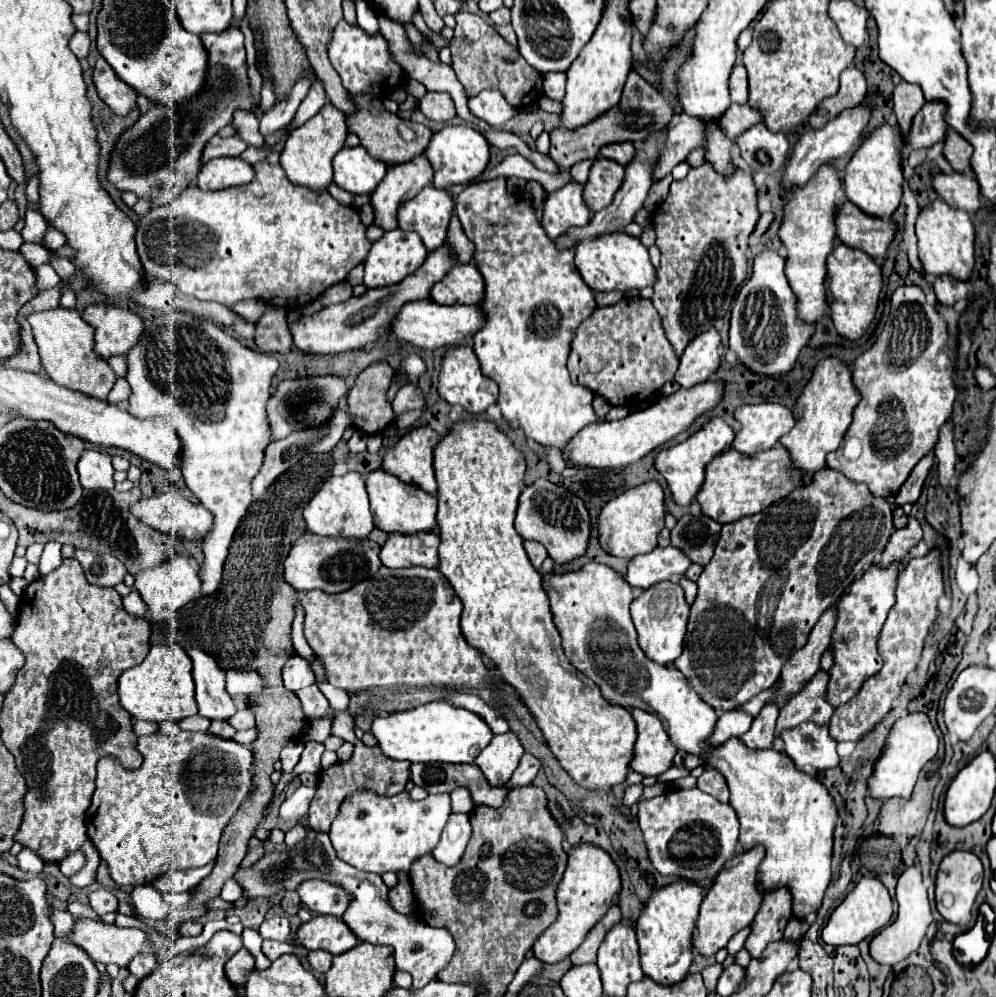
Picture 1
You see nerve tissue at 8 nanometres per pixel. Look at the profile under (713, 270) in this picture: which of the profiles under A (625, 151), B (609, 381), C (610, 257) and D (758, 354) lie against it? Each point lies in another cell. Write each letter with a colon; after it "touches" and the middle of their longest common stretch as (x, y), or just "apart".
A: apart
B: touches (663, 327)
C: touches (656, 277)
D: touches (736, 294)

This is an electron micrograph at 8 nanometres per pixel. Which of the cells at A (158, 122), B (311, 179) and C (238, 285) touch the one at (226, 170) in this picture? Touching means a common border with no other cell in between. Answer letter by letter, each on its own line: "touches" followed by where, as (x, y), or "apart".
A: touches (198, 172)
B: apart
C: touches (230, 186)

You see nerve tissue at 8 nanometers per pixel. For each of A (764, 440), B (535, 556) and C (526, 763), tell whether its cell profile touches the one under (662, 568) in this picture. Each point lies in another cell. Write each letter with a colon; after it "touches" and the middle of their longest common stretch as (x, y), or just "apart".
A: apart
B: apart
C: apart

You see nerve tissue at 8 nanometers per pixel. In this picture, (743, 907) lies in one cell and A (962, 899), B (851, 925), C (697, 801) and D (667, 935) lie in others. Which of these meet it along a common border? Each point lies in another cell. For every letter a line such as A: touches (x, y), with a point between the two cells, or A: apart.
A: apart
B: apart
C: touches (721, 869)
D: touches (697, 919)

